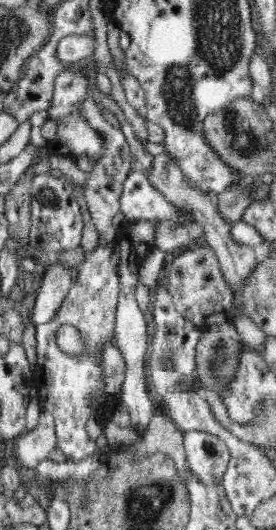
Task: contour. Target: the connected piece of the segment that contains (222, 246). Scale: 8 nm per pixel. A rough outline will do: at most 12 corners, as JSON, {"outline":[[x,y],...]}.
{"outline":[[165,153],[149,184],[167,202],[194,211],[226,285],[241,300],[257,267],[252,247],[230,237],[217,196],[198,191]]}

